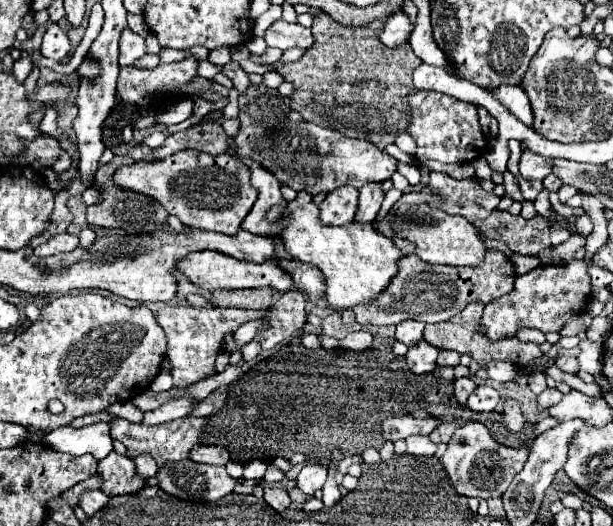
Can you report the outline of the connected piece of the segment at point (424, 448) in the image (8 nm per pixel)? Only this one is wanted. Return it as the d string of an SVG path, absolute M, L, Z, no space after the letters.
M411 435L405 439L405 443L407 443L407 453L415 457L423 457L423 455L429 457L437 451L437 445L429 437L423 437L423 435Z

